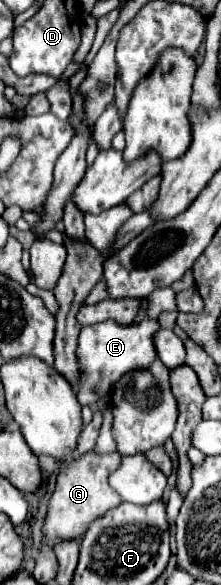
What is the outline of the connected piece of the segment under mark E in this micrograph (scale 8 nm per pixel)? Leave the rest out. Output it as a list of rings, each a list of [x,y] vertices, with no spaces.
[[[112,320],[82,326],[78,336],[78,366],[80,366],[80,380],[78,380],[78,400],[82,406],[94,406],[98,400],[110,396],[112,388],[120,378],[128,372],[148,368],[156,360],[156,348],[154,348],[154,332],[158,330],[158,320],[142,320],[142,324],[130,324],[120,326]]]

